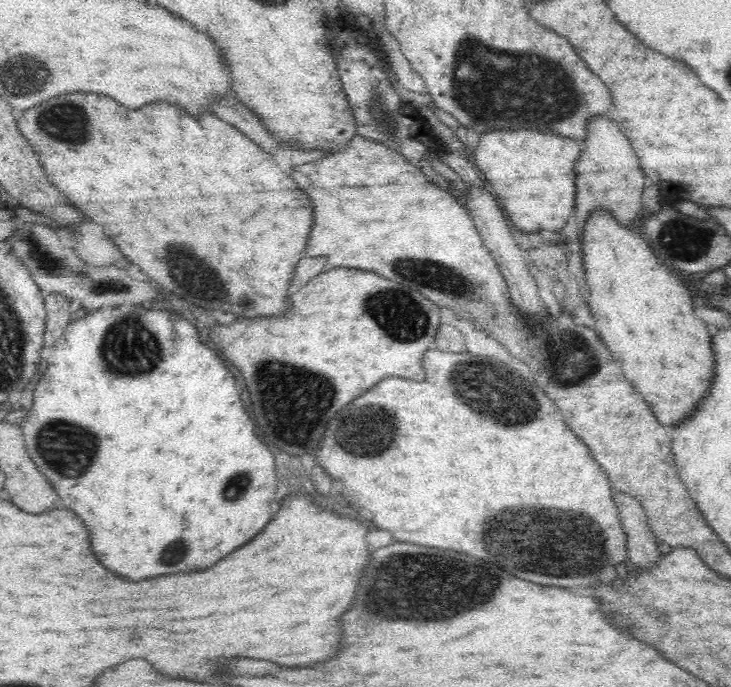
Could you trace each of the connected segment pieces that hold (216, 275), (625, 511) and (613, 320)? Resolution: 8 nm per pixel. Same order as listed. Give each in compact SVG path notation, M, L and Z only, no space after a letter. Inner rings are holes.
M64 94L60 98L52 98L46 102L40 103L38 106L33 106L30 110L17 115L18 128L24 138L28 140L28 143L32 145L32 148L36 151L37 156L40 158L41 165L44 167L46 174L49 176L50 182L62 191L63 196L69 200L70 205L73 205L83 216L88 218L88 221L96 222L96 224L102 224L104 226L104 232L108 238L114 240L114 244L118 246L118 250L128 258L131 263L138 264L140 270L151 281L155 281L162 290L167 294L173 293L177 297L184 299L185 301L192 302L200 308L208 308L208 310L220 310L220 312L232 312L236 318L270 318L270 316L280 316L280 314L286 314L288 312L288 306L290 306L290 298L288 298L288 288L290 288L290 282L292 280L292 274L294 274L294 268L296 264L300 262L302 258L302 252L306 250L306 244L308 244L308 236L310 236L310 230L312 230L312 222L314 222L314 216L312 216L312 204L310 204L310 198L302 192L302 210L296 212L296 228L290 232L282 230L282 228L274 228L272 232L268 232L268 242L266 238L258 240L254 236L232 236L230 230L228 230L228 224L220 224L214 214L206 216L200 212L200 202L212 202L212 200L218 200L218 196L236 196L236 182L238 178L242 178L242 186L248 186L252 188L250 192L268 192L268 190L280 190L280 186L286 190L296 190L296 184L292 182L290 176L286 176L274 162L274 158L270 154L262 154L262 150L252 142L248 140L242 132L238 132L236 128L232 128L230 124L222 122L220 118L216 118L214 114L206 112L200 120L194 120L186 114L186 110L174 106L174 104L152 104L152 106L144 106L140 110L128 110L124 108L120 102L112 100L112 98L106 98L106 96L100 96L100 94Z
M616 494L614 502L618 504L622 527L626 531L626 546L628 556L642 570L650 570L660 560L658 540L652 527L648 524L644 507L635 499L626 494Z
M596 209L588 216L581 236L581 252L585 279L590 288L588 305L596 328L606 346L620 356L624 376L638 388L646 402L652 402L650 408L658 422L674 426L684 420L698 400L710 388L714 374L714 352L712 340L704 322L696 322L694 304L690 293L680 278L668 265L662 264L654 255L648 240L641 230L626 228L606 209Z

